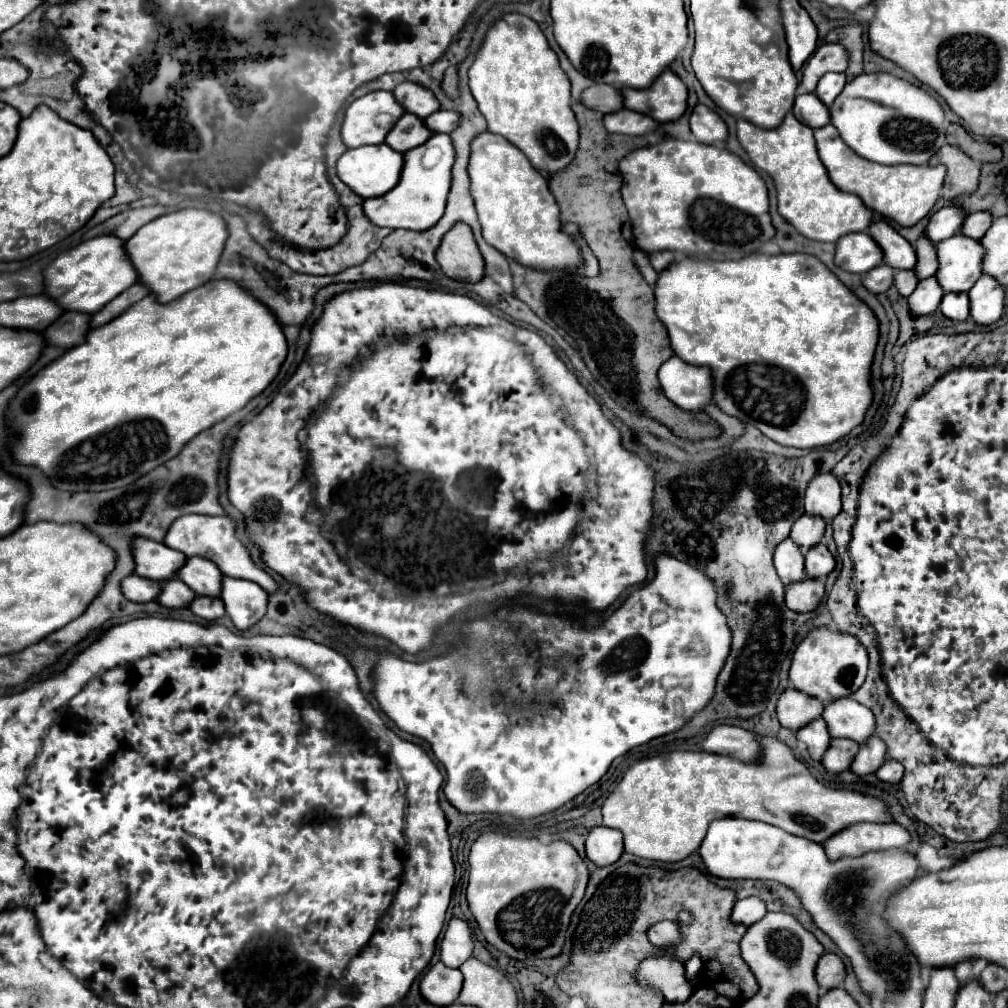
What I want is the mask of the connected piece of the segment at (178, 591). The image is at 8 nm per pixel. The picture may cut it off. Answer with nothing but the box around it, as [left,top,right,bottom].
[157,578,193,608]

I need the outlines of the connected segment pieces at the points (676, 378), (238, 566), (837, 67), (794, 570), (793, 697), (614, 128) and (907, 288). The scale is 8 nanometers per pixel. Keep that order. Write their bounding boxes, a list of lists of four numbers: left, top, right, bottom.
[[659,356,713,410],[163,514,277,592],[803,44,849,92],[773,536,805,584],[777,688,823,732],[605,108,657,136],[893,270,917,298]]

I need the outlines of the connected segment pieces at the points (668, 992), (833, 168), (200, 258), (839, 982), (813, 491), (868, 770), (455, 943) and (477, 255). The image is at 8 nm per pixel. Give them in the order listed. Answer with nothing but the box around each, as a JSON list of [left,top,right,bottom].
[[637,956,695,1002],[815,124,945,226],[125,208,227,304],[815,954,845,990],[805,472,841,520],[851,736,885,776],[441,918,473,968],[437,222,485,282]]

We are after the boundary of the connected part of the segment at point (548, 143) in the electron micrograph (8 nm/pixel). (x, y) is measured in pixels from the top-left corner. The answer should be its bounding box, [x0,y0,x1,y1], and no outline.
[469,12,579,174]

